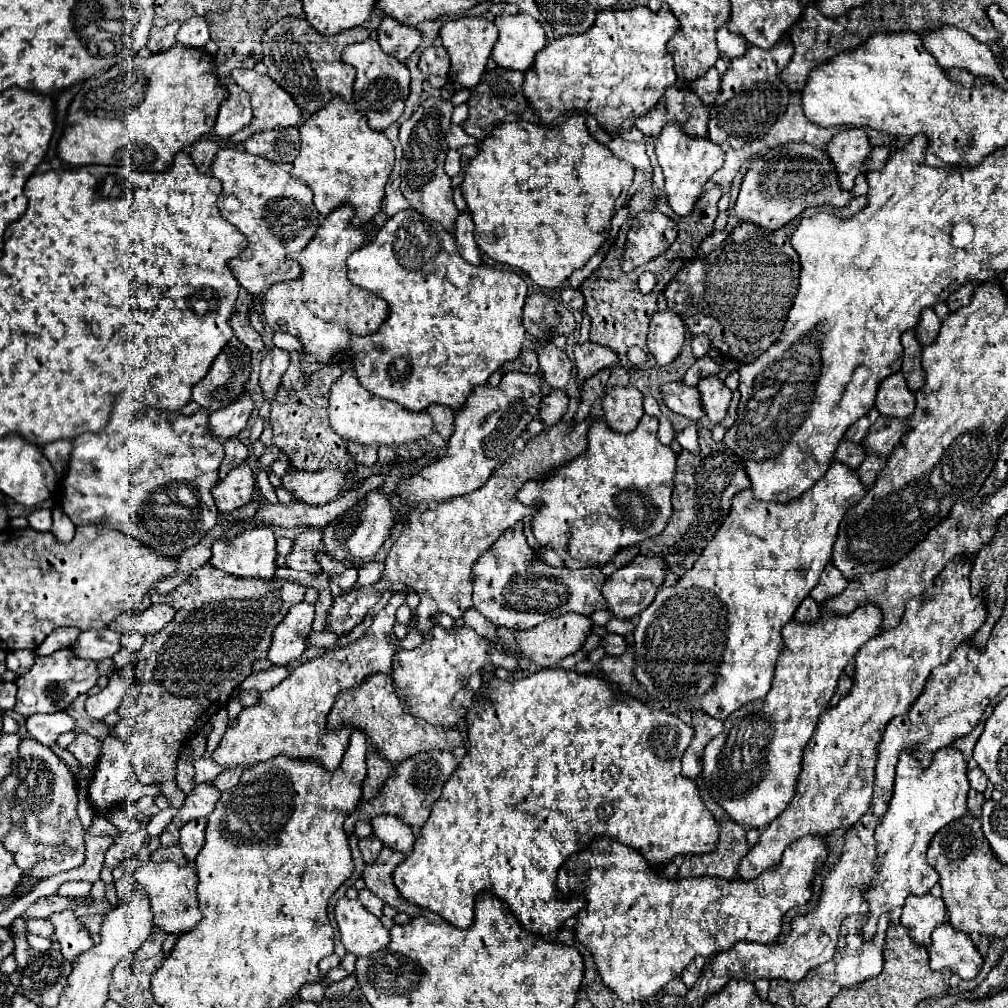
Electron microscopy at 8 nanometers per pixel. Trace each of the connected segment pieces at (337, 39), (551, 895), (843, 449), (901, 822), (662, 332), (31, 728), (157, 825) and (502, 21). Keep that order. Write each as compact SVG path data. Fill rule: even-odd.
M282 17L272 23L262 35L264 59L262 63L268 67L268 75L286 91L292 93L296 103L302 103L304 113L314 113L324 107L332 97L340 95L346 101L352 101L352 85L354 85L354 67L342 61L342 51L350 43L364 41L368 37L364 27L346 29L336 33L334 37L320 35L306 17Z
M542 669L534 675L522 677L522 679L498 679L494 677L488 682L487 689L480 688L472 693L470 689L462 689L452 706L454 708L466 707L466 725L468 725L468 753L458 765L458 769L450 775L450 779L444 783L442 797L434 803L432 813L428 821L422 825L412 853L396 867L394 871L394 885L398 891L412 901L414 905L426 907L438 915L442 915L448 923L454 927L466 929L470 927L474 919L474 901L480 891L490 891L498 895L502 901L508 903L510 911L516 915L516 919L526 925L526 929L546 935L554 929L558 929L568 917L576 915L586 907L586 899L560 899L558 887L556 887L556 875L560 865L576 851L582 851L594 837L606 835L614 837L624 845L630 845L638 849L652 867L664 865L674 859L674 855L698 855L698 853L710 853L718 845L718 835L720 835L720 825L712 811L702 803L700 791L694 783L694 779L688 779L680 773L680 759L684 751L688 749L694 729L686 725L684 721L678 719L678 715L670 715L664 709L650 709L646 703L626 695L616 687L614 683L600 679L596 675L584 675L576 671L566 671L566 669Z
M840 441L840 447L836 451L836 461L842 461L844 465L856 469L864 459L868 451L862 447L862 443L852 443L852 441Z
M948 745L940 749L930 767L920 767L914 753L902 751L900 761L896 765L896 783L890 807L876 827L876 841L878 841L878 879L874 887L866 891L864 899L870 905L870 919L862 927L866 939L876 935L878 917L886 911L902 907L908 895L924 895L930 891L932 885L938 883L938 871L928 865L926 851L934 833L938 833L946 823L962 817L966 809L966 797L970 791L968 783L968 763L960 749Z
M658 311L650 321L648 349L658 365L674 361L684 345L684 323L674 311Z
M56 711L52 715L30 715L26 719L26 729L36 741L52 747L58 735L76 729L76 719L72 719L66 711Z
M166 807L158 815L154 815L152 821L150 821L150 825L148 825L148 835L150 837L160 835L172 823L172 819L174 819L176 813L178 813L178 807Z
M528 13L498 15L494 23L498 27L498 41L492 49L496 65L504 69L528 71L536 53L546 45L542 25Z

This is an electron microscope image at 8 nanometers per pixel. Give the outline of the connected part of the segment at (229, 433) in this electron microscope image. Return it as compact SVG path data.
M242 391L242 395L238 397L238 401L230 403L224 409L218 409L210 415L210 431L218 437L218 439L230 439L234 435L238 435L246 423L248 417L254 409L254 401L252 395L248 391Z

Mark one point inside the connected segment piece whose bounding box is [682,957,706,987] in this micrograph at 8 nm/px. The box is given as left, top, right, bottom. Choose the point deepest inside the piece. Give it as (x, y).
(692, 972)

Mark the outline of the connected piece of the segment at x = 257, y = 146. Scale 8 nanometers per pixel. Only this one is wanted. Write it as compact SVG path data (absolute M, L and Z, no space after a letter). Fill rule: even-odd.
M298 129L262 131L262 133L254 133L242 145L244 151L252 155L260 155L270 161L292 163L300 149L300 137L298 137Z

